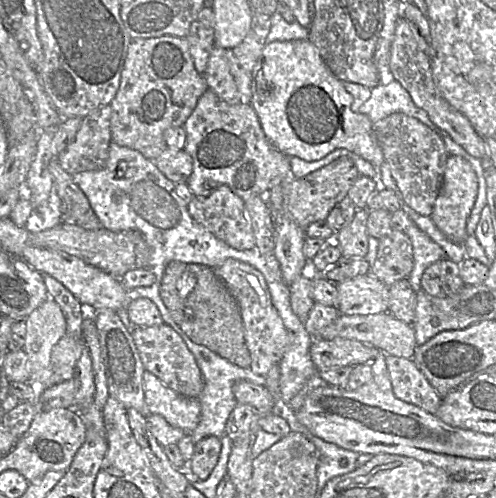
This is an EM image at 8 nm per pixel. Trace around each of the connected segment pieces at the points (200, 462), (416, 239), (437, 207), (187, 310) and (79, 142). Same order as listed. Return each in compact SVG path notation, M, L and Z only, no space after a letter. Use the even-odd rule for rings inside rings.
M210 436L195 444L194 454L188 464L188 468L200 481L207 479L217 465L222 449L221 440Z
M413 222L407 230L414 251L414 268L407 277L414 291L417 293L422 289L421 279L424 271L431 264L448 259L447 253L427 233L422 231Z
M450 156L447 160L442 186L436 198L431 219L451 241L463 244L468 237L466 226L478 194L478 178L471 164L463 157Z
M171 261L163 272L159 291L172 319L193 342L210 349L236 366L250 367L251 356L245 341L238 303L217 277L214 268Z
M101 106L83 118L73 142L57 159L68 173L98 171L106 165L112 141L111 107Z

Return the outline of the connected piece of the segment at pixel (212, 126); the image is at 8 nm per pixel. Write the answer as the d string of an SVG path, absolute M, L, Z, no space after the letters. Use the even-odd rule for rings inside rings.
M207 90L183 127L186 131L184 150L193 160L193 172L186 184L195 197L207 197L222 185L229 187L241 199L254 195L265 196L268 191L292 178L290 158L268 140L251 104L229 104Z

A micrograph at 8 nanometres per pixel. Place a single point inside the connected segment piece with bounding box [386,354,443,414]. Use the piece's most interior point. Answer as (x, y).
(409, 384)

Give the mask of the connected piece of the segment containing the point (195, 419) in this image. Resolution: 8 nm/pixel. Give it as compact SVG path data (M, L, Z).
M147 371L143 376L143 387L149 415L160 415L171 426L193 433L201 420L199 399L179 395Z

